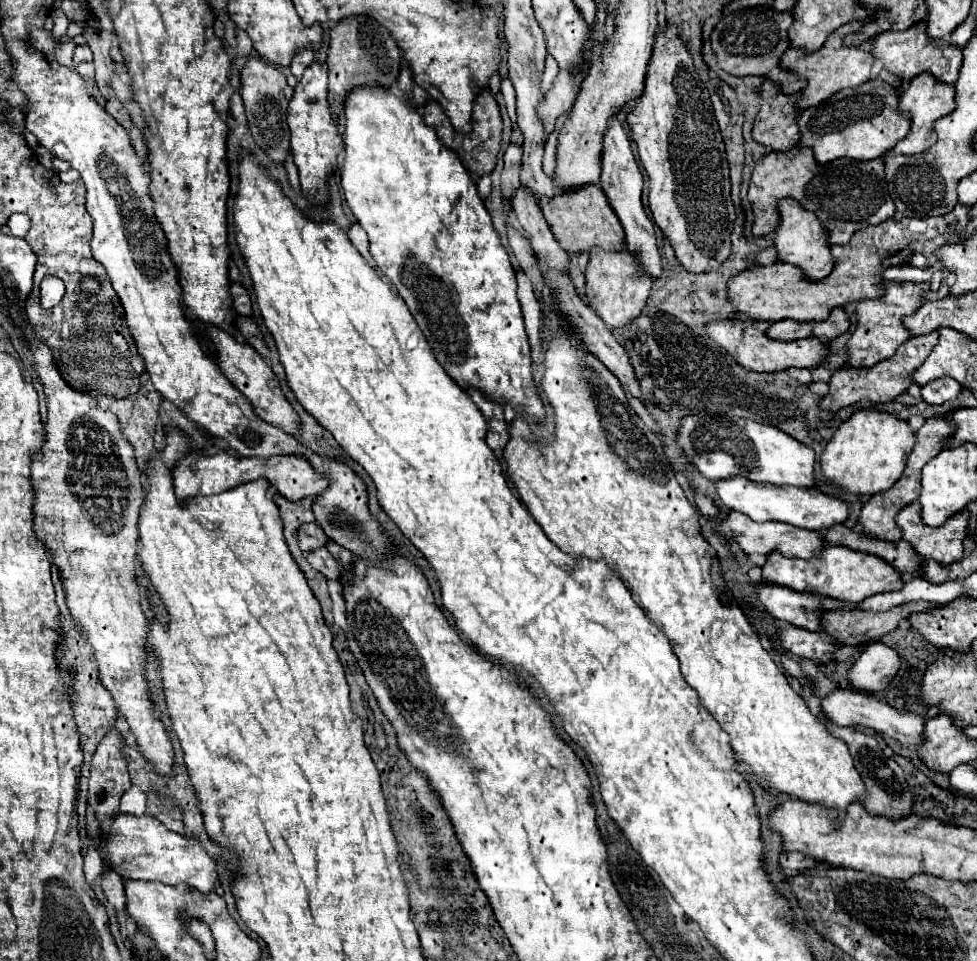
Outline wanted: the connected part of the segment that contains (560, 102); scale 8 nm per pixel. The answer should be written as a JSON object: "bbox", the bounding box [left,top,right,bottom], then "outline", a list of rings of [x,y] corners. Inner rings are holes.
{"bbox":[538,70,578,144],"outline":[[[560,70],[556,80],[552,82],[550,92],[544,94],[542,104],[538,106],[538,118],[542,118],[542,126],[546,128],[544,144],[548,136],[556,130],[556,120],[562,114],[568,114],[568,110],[572,108],[576,94],[578,90],[574,90],[574,82],[570,82],[570,74],[566,74],[566,70]]]}

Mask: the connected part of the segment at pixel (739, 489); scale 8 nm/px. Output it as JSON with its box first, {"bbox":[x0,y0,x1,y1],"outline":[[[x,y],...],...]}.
{"bbox":[716,476,848,530],"outline":[[[736,476],[728,480],[718,480],[716,490],[720,500],[736,512],[742,512],[750,516],[754,522],[768,522],[768,520],[778,520],[792,524],[796,528],[804,530],[828,530],[830,526],[844,524],[848,518],[848,506],[844,500],[828,496],[816,488],[796,488],[796,486],[770,486],[770,484],[758,484],[748,478]]]}

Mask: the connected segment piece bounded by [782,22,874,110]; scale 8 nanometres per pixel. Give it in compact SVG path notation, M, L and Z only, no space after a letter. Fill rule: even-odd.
M852 22L852 24L846 24L842 28L838 28L826 42L820 50L816 52L806 52L802 48L788 48L788 52L782 56L782 66L784 70L792 70L792 72L798 72L798 74L804 74L808 78L808 86L802 90L802 98L798 102L800 110L804 108L810 108L814 104L820 104L822 100L830 98L832 94L836 94L838 90L844 90L844 88L852 88L852 86L858 86L858 84L864 84L868 80L868 74L870 74L870 68L874 64L874 56L870 52L864 52L860 48L848 48L842 44L844 36L846 34L852 34L856 32L860 26L864 26L866 22Z

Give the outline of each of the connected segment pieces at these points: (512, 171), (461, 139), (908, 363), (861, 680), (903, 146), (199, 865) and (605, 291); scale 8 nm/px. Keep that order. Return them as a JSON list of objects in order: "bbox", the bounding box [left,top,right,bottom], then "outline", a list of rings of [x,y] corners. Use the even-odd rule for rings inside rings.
[{"bbox":[502,144,522,202],"outline":[[[510,144],[504,154],[504,172],[502,172],[504,202],[510,202],[514,190],[520,186],[520,158],[522,158],[522,148]]]},{"bbox":[424,90,502,178],"outline":[[[490,90],[482,92],[478,98],[476,98],[476,108],[474,108],[474,114],[472,114],[472,132],[470,134],[462,134],[462,132],[456,132],[448,120],[448,116],[444,114],[444,110],[440,108],[438,102],[430,100],[426,106],[424,106],[424,122],[426,126],[434,128],[438,132],[438,138],[442,140],[444,146],[448,146],[450,150],[454,150],[458,154],[458,158],[462,160],[462,164],[468,168],[468,172],[474,176],[474,178],[480,178],[484,174],[490,174],[496,166],[496,154],[500,150],[500,142],[502,142],[502,120],[500,120],[500,110],[498,110],[498,104],[496,100],[492,98]]]},{"bbox":[822,332,938,412],"outline":[[[938,332],[932,334],[922,334],[922,336],[912,336],[908,342],[904,342],[896,356],[874,364],[872,368],[840,368],[832,374],[830,378],[830,392],[822,400],[822,408],[838,412],[844,406],[856,404],[856,402],[872,402],[872,404],[882,404],[890,402],[902,392],[906,392],[912,384],[912,372],[922,366],[922,362],[928,358],[934,342],[938,342]]]},{"bbox":[848,642,900,692],"outline":[[[870,642],[852,670],[848,672],[848,680],[852,686],[864,692],[882,692],[890,680],[900,670],[900,656],[894,648],[882,642]]]},{"bbox":[888,74,956,156],"outline":[[[920,74],[918,78],[912,78],[910,86],[904,90],[902,100],[900,100],[900,110],[912,118],[912,128],[910,128],[910,134],[904,140],[900,140],[888,154],[912,156],[912,154],[920,154],[928,150],[930,144],[934,144],[934,122],[954,110],[956,106],[954,96],[956,96],[954,86],[946,82],[938,82],[932,74]]]},{"bbox":[100,814,218,894],"outline":[[[112,814],[114,822],[104,836],[106,846],[100,846],[100,852],[106,852],[108,868],[116,870],[124,880],[158,880],[162,884],[176,886],[180,882],[196,888],[202,894],[214,890],[218,884],[216,862],[208,856],[200,842],[190,836],[180,836],[168,830],[158,818],[154,816],[132,816],[132,814]]]},{"bbox":[586,248,650,328],"outline":[[[592,248],[590,262],[586,268],[586,298],[588,306],[596,310],[596,314],[604,320],[608,328],[624,328],[626,324],[630,324],[646,306],[650,286],[650,278],[638,278],[638,262],[630,252],[622,250],[610,254],[602,248]]]}]

